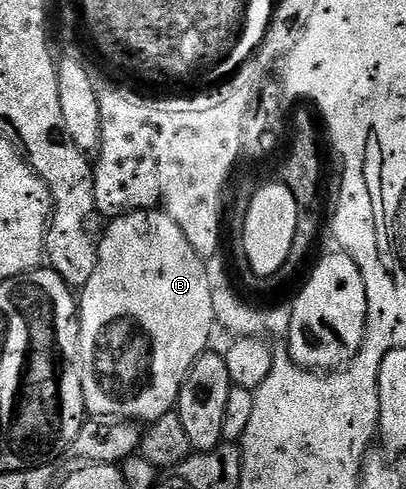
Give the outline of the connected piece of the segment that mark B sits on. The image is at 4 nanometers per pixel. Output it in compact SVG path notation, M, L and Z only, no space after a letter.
M156 209L154 211L132 211L129 215L121 215L106 224L107 232L103 240L98 240L97 250L99 260L93 269L93 277L81 289L77 299L77 314L79 317L79 336L75 349L75 364L81 373L81 393L86 414L100 419L112 421L134 421L139 425L151 423L157 417L169 413L178 404L179 390L189 370L197 361L197 357L208 350L211 339L211 330L216 330L215 291L211 289L209 278L206 276L205 261L189 245L185 233L174 223L169 216Z

